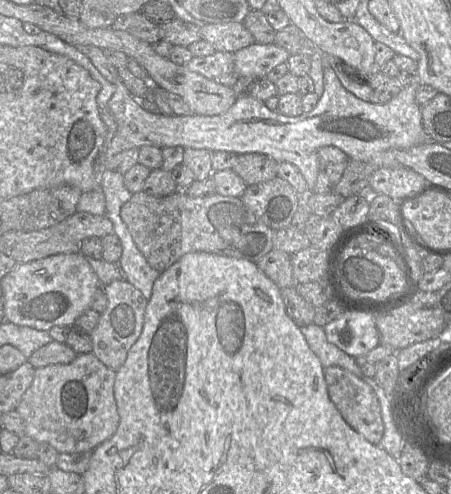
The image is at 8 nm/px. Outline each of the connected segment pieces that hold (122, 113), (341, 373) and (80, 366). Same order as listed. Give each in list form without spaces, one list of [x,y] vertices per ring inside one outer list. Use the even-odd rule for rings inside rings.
[[[323,61],[323,67],[324,67],[324,91],[323,94],[320,96],[320,99],[317,103],[317,105],[314,107],[313,110],[311,110],[310,112],[307,113],[303,113],[299,116],[285,116],[280,114],[277,111],[273,111],[270,110],[266,107],[266,105],[264,104],[264,102],[261,102],[255,98],[253,98],[251,95],[249,94],[245,94],[242,95],[240,97],[237,98],[236,102],[233,104],[232,107],[230,107],[230,109],[228,111],[226,111],[223,114],[219,114],[219,115],[213,115],[213,116],[205,116],[205,115],[174,115],[174,114],[170,114],[170,115],[164,115],[161,113],[151,113],[146,111],[145,109],[142,108],[141,106],[141,102],[136,99],[135,97],[132,96],[132,94],[129,92],[129,90],[125,87],[125,85],[122,82],[118,82],[116,84],[116,90],[113,94],[113,96],[111,97],[109,103],[108,103],[108,108],[110,110],[110,112],[112,113],[116,124],[117,124],[117,130],[116,133],[109,145],[109,147],[107,148],[107,150],[105,152],[103,152],[102,154],[102,169],[104,169],[104,160],[105,159],[110,159],[112,158],[114,155],[124,151],[124,150],[128,150],[131,148],[140,148],[142,146],[155,146],[158,147],[160,149],[163,149],[165,147],[174,147],[174,146],[180,146],[183,148],[192,148],[192,149],[205,149],[208,150],[210,152],[217,152],[217,151],[227,151],[227,152],[234,152],[236,154],[244,154],[244,153],[261,153],[261,154],[265,154],[273,159],[275,159],[276,161],[278,161],[279,163],[282,162],[289,162],[293,165],[295,165],[299,171],[301,172],[301,174],[303,175],[304,179],[307,182],[307,186],[308,186],[308,192],[313,192],[316,181],[317,181],[317,177],[318,177],[318,173],[320,171],[320,165],[319,165],[319,159],[318,159],[318,150],[323,147],[323,146],[335,146],[337,148],[339,148],[340,150],[342,150],[348,157],[349,159],[353,159],[353,160],[357,160],[357,161],[362,161],[362,162],[366,162],[366,163],[372,163],[374,164],[376,167],[378,168],[401,168],[403,166],[400,165],[400,163],[398,162],[398,160],[394,157],[394,149],[408,149],[414,146],[418,146],[421,144],[424,144],[426,142],[434,142],[432,139],[430,139],[427,134],[424,131],[423,128],[423,124],[422,124],[422,115],[421,115],[421,107],[416,103],[415,101],[415,93],[417,88],[419,87],[419,85],[421,84],[419,77],[416,76],[413,78],[412,82],[407,85],[404,86],[402,88],[402,90],[400,91],[400,93],[398,93],[395,97],[393,97],[391,100],[389,100],[388,102],[384,103],[384,104],[375,104],[372,102],[367,102],[364,101],[358,97],[356,97],[353,93],[349,92],[347,89],[345,89],[341,82],[339,81],[337,75],[335,74],[333,68],[328,65],[327,63],[325,63]]]
[[[338,366],[324,368],[324,377],[330,400],[343,419],[367,441],[379,444],[384,433],[384,423],[381,406],[374,390],[356,375]]]
[[[92,352],[78,354],[69,364],[54,364],[36,368],[31,386],[24,393],[15,411],[25,422],[25,435],[38,443],[48,443],[58,453],[92,451],[109,439],[119,425],[114,397],[115,371],[104,365]]]

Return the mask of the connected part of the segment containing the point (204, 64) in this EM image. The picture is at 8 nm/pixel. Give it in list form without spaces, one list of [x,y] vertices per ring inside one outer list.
[[[216,51],[209,56],[193,57],[185,66],[195,73],[230,87],[239,79],[234,70],[232,52]]]

